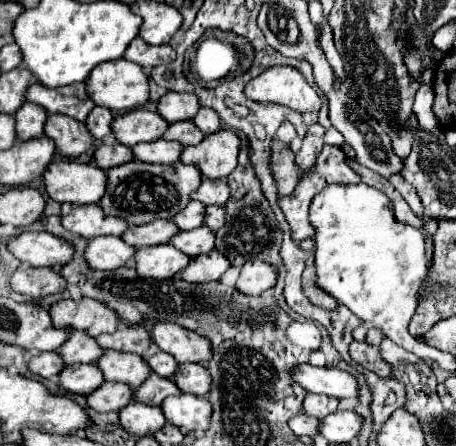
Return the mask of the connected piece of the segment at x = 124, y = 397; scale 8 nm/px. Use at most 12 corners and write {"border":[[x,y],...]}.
{"border":[[102,382],[88,396],[96,412],[120,412],[132,402],[126,384]]}

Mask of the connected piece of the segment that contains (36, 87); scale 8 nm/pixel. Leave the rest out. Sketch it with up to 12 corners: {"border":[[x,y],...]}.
{"border":[[36,82],[26,100],[50,114],[84,122],[94,102],[84,84],[46,88]]}

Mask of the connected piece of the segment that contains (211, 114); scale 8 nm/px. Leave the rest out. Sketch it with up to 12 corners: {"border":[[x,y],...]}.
{"border":[[200,108],[192,122],[208,136],[220,130],[220,118]]}

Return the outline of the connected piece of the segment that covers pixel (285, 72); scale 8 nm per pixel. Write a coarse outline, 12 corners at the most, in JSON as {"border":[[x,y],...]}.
{"border":[[274,66],[246,84],[254,102],[300,114],[320,110],[320,94],[296,68]]}

